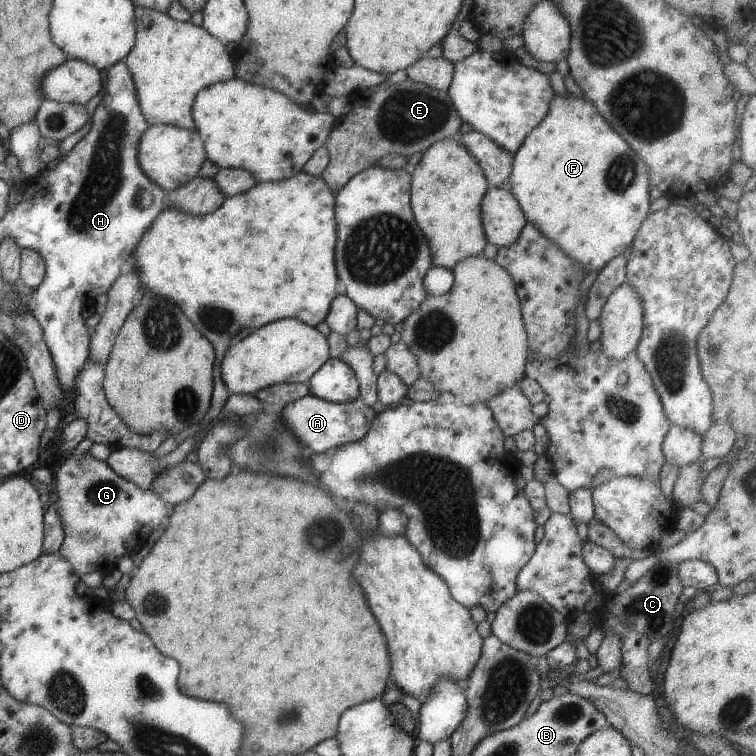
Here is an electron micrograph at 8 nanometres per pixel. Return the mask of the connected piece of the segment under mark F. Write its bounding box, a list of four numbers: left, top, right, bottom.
[508,92,649,273]

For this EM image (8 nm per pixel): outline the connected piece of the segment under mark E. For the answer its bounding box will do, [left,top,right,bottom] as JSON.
[320,78,462,194]

